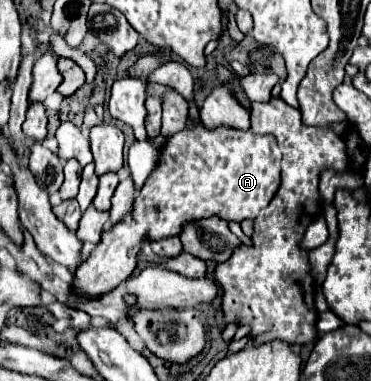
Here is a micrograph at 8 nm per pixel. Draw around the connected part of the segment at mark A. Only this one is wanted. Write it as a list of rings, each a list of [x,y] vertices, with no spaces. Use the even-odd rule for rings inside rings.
[[[188,122],[184,130],[166,138],[164,146],[160,148],[160,160],[156,168],[152,170],[144,186],[134,196],[130,218],[124,218],[112,228],[104,230],[100,244],[92,250],[88,260],[80,264],[80,268],[74,274],[74,290],[86,292],[86,296],[100,296],[104,292],[110,292],[120,282],[130,278],[138,262],[136,256],[142,250],[144,242],[150,240],[154,242],[168,236],[180,236],[182,228],[188,222],[196,222],[212,216],[218,216],[226,222],[254,220],[258,212],[270,204],[276,190],[280,188],[280,160],[282,160],[282,152],[272,134],[262,136],[262,134],[254,134],[252,130],[236,130],[230,126],[206,128],[202,122],[198,124]]]

